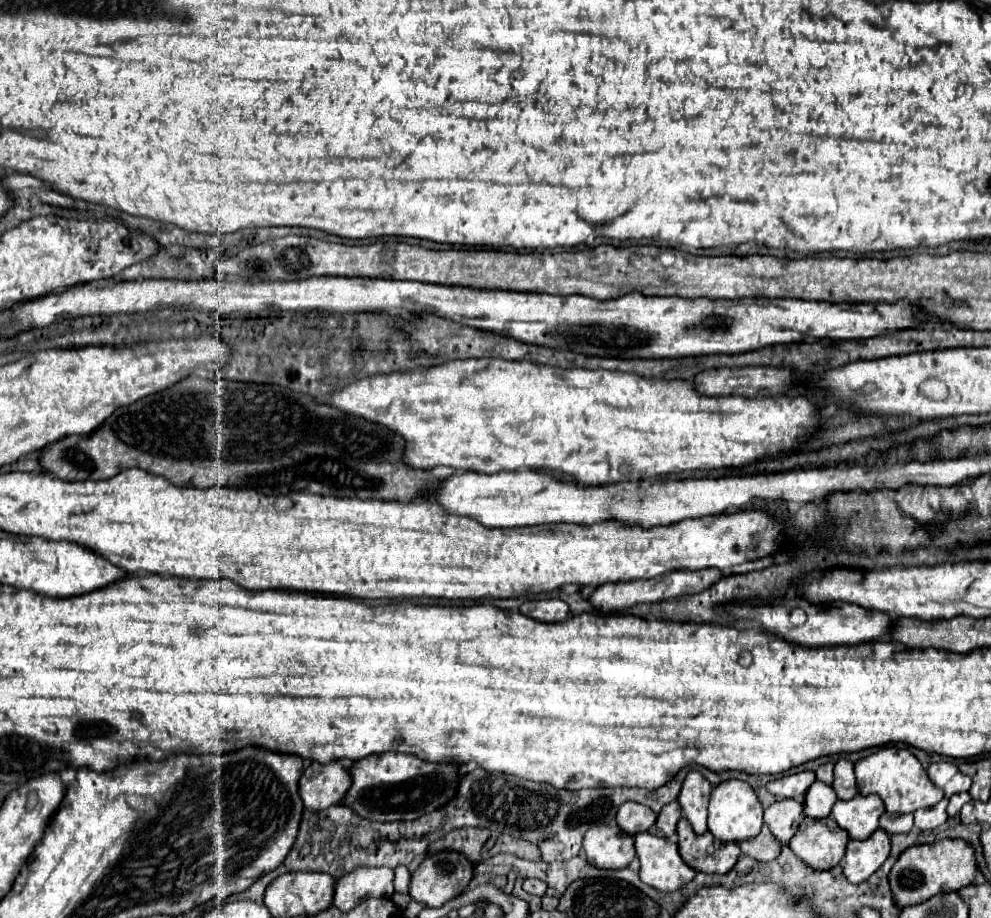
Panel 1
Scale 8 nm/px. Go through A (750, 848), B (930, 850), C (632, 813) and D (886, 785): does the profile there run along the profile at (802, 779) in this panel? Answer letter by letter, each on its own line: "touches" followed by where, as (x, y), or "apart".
A: apart
B: apart
C: apart
D: apart

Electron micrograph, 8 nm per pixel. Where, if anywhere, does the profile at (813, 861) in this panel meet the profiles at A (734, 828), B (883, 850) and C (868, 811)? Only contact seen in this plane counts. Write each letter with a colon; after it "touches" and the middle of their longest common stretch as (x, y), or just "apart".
A: apart
B: touches (845, 851)
C: touches (839, 826)

